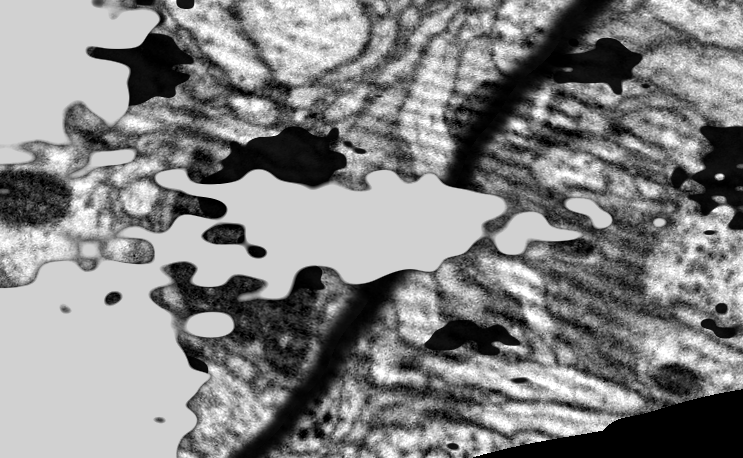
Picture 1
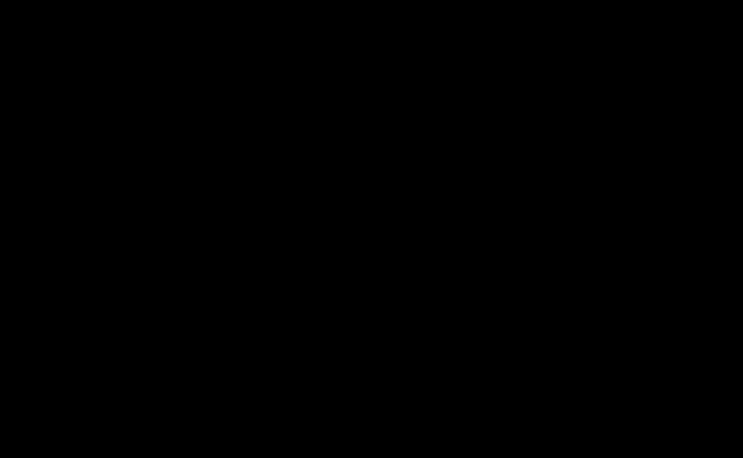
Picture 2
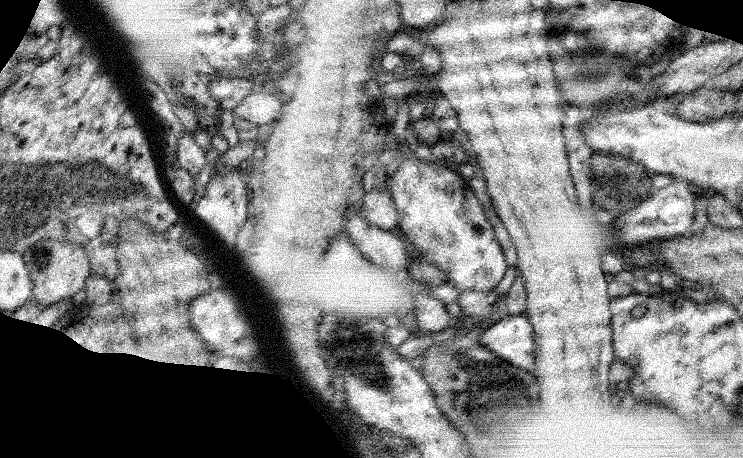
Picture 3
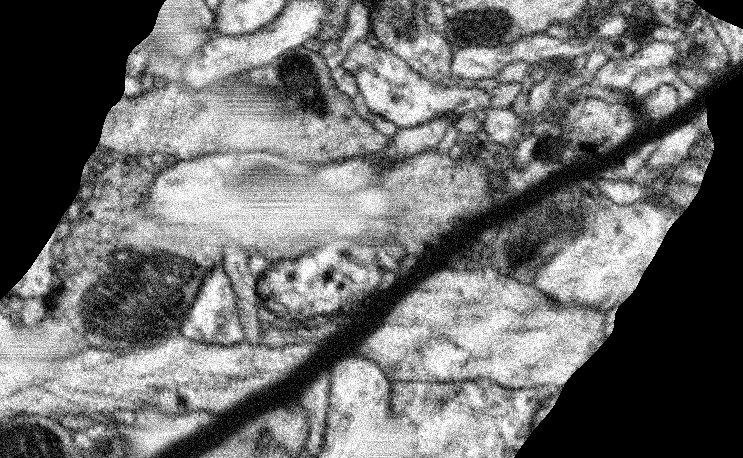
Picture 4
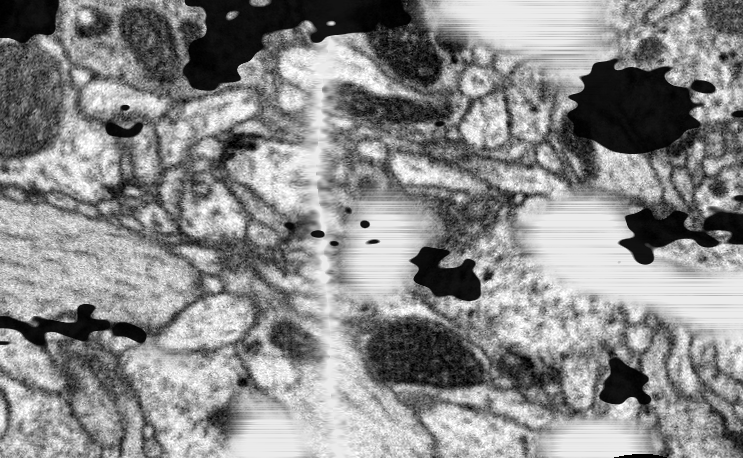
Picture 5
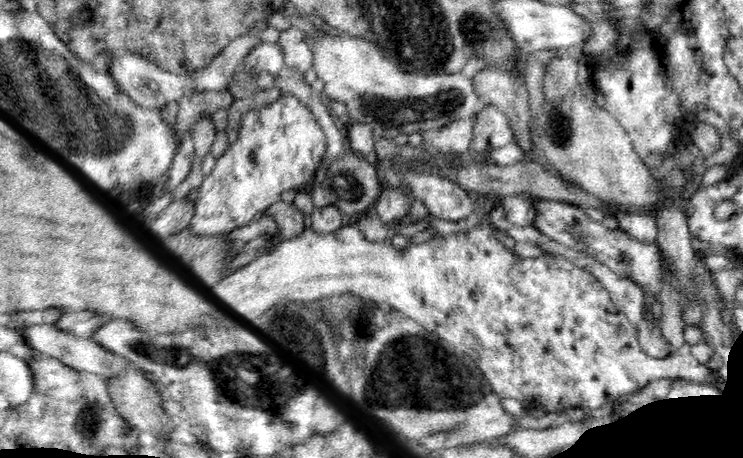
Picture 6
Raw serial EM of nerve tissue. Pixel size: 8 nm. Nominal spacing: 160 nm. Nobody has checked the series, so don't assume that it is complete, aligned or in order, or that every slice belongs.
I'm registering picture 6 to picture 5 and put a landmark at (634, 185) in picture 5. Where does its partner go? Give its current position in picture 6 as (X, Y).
(632, 207)

